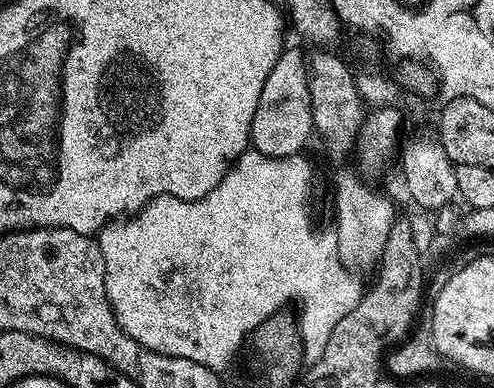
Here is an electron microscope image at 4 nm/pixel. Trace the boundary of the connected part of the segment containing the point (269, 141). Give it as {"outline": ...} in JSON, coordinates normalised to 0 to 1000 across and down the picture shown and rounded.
{"outline":[[[577,124],[563,160],[547,183],[536,222],[530,224],[522,281],[514,286],[504,366],[532,407],[565,415],[571,407],[609,397],[632,330],[632,258],[628,255],[626,209],[630,204],[621,144],[603,126]]]}

